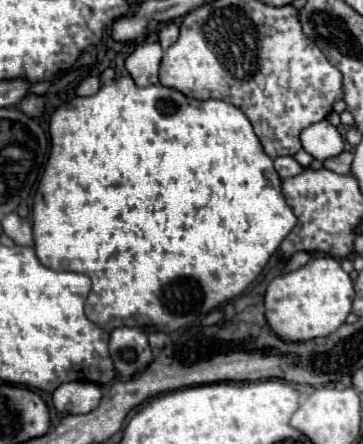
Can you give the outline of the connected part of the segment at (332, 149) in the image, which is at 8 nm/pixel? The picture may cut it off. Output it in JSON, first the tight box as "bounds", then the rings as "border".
{"bounds":[300,121,346,161],"border":[[[320,121],[306,127],[300,135],[300,141],[304,151],[308,151],[318,161],[326,161],[330,157],[340,155],[346,145],[340,131],[328,121]]]}

